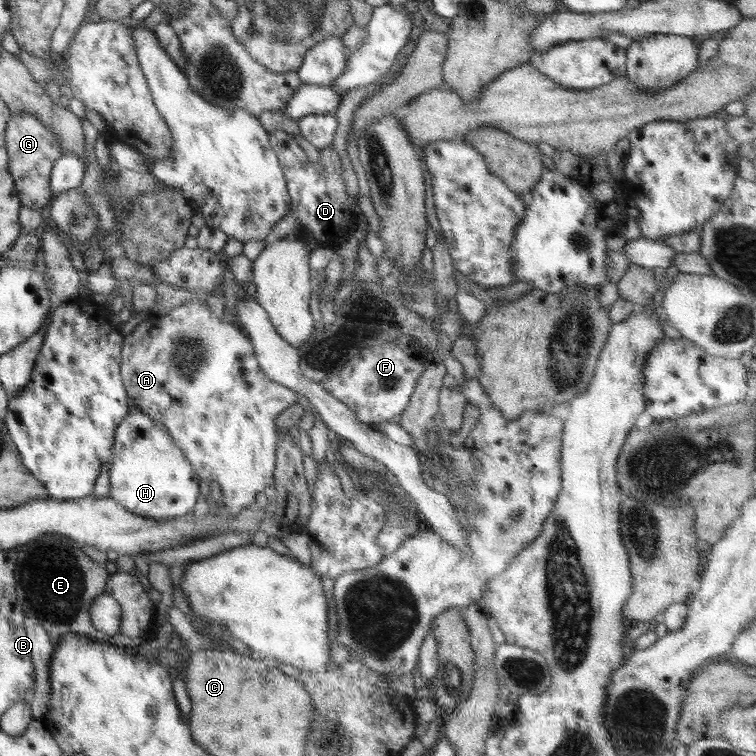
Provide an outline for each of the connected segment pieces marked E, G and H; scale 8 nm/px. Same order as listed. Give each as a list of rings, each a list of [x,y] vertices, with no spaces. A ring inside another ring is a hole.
[[[46,534],[36,540],[22,544],[16,550],[17,562],[15,567],[16,592],[19,603],[24,607],[26,614],[43,626],[50,636],[52,643],[64,638],[66,635],[101,639],[92,625],[90,607],[94,599],[104,593],[109,578],[107,568],[94,563],[81,550],[81,545],[74,540],[66,540],[62,536]]]
[[[32,113],[10,115],[5,130],[5,148],[9,157],[9,173],[12,175],[22,205],[40,212],[48,209],[52,193],[50,191],[50,171],[54,162],[64,154],[58,137],[38,121]]]
[[[134,405],[116,427],[112,445],[109,498],[131,514],[166,523],[193,512],[200,496],[199,476],[166,428]]]

